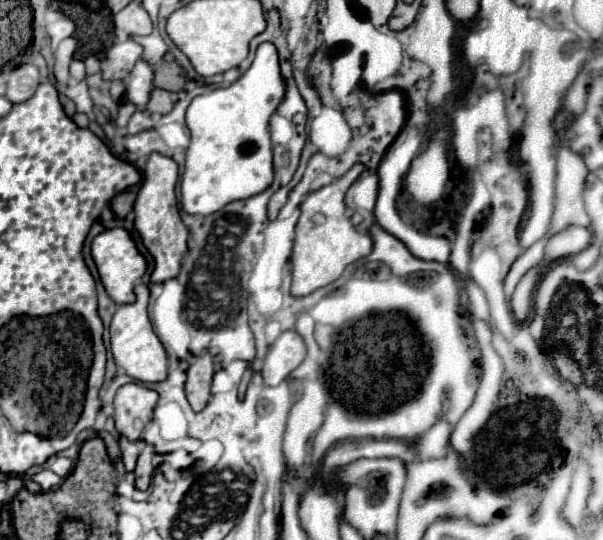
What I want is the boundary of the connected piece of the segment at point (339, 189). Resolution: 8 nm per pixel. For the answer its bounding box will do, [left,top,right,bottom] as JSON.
[290,163,372,297]

